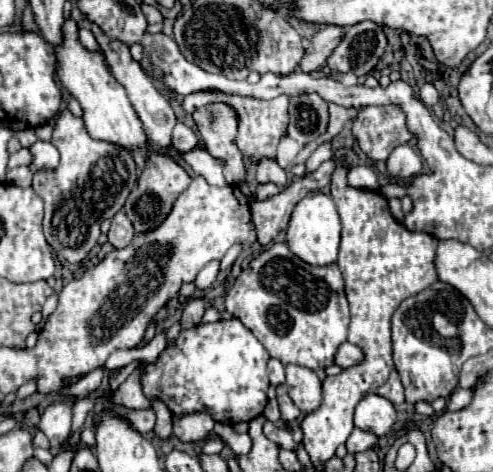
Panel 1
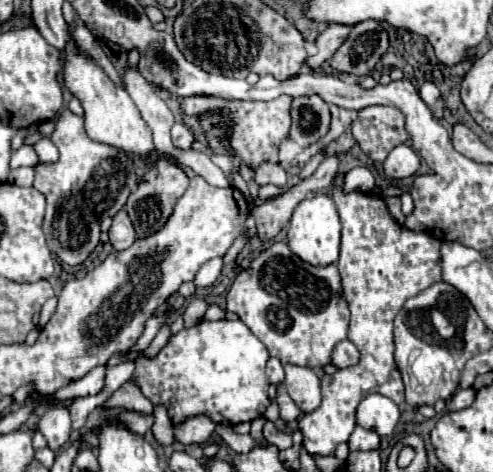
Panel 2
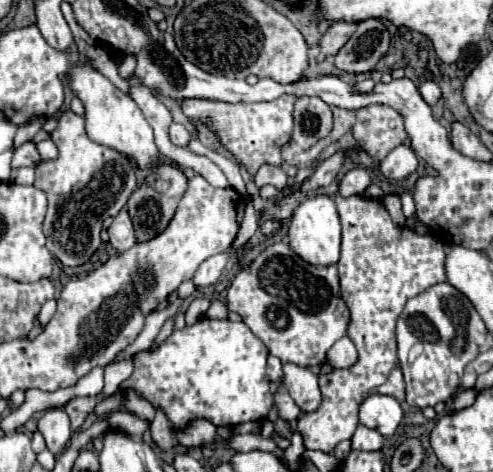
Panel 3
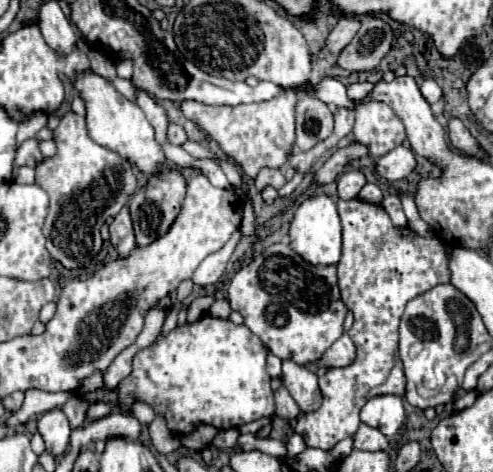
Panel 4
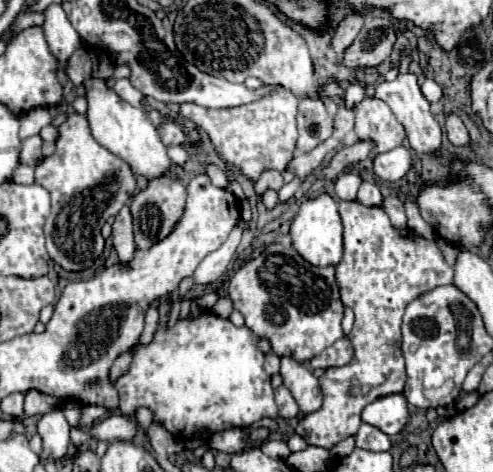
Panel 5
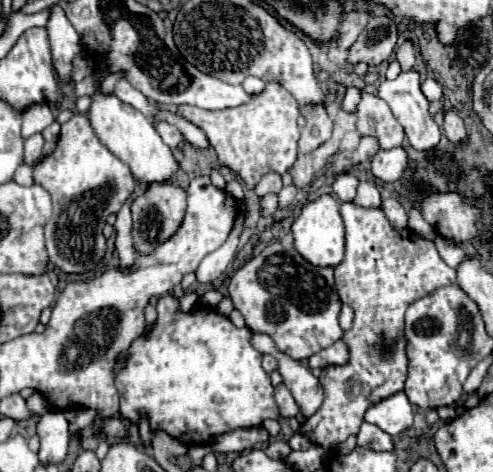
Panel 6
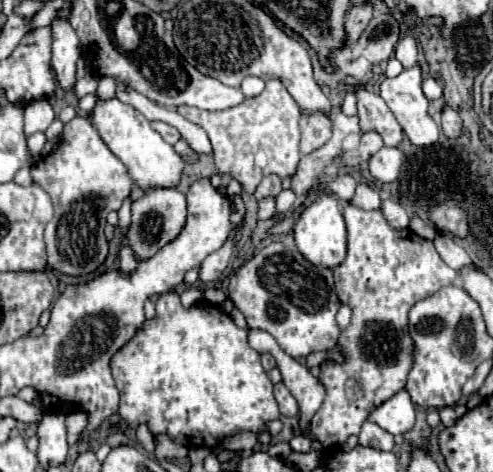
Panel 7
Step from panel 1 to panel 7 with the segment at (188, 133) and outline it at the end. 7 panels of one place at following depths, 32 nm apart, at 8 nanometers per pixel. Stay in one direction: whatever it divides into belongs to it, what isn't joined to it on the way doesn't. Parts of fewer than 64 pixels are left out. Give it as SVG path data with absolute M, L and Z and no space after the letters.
M150 122L150 126L152 126L168 144L176 144L176 142L180 140L180 132L178 132L174 126L166 124L166 122Z

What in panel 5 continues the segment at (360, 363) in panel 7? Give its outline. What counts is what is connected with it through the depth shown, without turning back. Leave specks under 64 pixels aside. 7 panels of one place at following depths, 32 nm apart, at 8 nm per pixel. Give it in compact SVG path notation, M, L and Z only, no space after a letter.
M340 202L340 216L344 224L344 258L336 266L336 284L344 306L350 306L356 316L354 328L348 334L354 358L346 366L324 370L320 376L324 404L314 414L304 416L296 428L308 444L326 450L358 432L366 404L404 390L406 368L400 332L404 308L414 298L454 280L454 270L442 258L436 242L412 230L392 228L382 208Z

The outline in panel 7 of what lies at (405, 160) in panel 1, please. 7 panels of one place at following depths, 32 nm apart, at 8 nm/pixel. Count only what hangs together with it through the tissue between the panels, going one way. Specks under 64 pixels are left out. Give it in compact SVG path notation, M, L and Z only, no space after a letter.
M384 146L380 152L376 152L368 160L370 174L378 182L392 182L392 180L396 180L396 176L400 176L402 164L404 164L402 152L398 148L388 148L388 146Z

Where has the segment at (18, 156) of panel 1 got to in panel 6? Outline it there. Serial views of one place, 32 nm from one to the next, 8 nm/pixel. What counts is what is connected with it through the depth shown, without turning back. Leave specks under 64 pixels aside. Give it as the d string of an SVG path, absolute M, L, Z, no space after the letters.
M34 134L34 136L30 136L26 140L26 144L24 144L24 152L26 152L24 160L28 162L28 166L34 166L36 162L42 160L42 146L44 146L42 134Z

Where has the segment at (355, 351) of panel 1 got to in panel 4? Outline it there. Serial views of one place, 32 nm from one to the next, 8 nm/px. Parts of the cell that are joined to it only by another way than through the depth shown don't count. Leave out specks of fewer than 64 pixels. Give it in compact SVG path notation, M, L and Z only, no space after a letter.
M344 334L340 340L336 340L316 362L316 368L340 368L348 366L354 360L354 344L350 344L350 338Z

